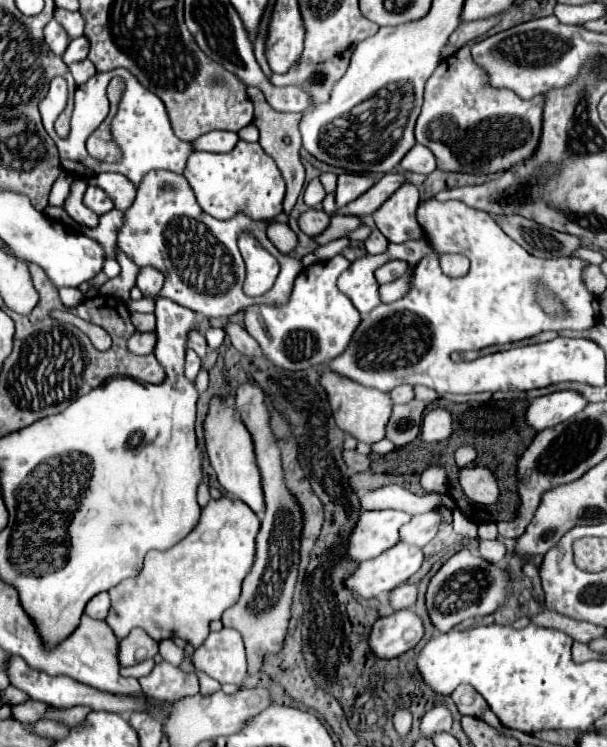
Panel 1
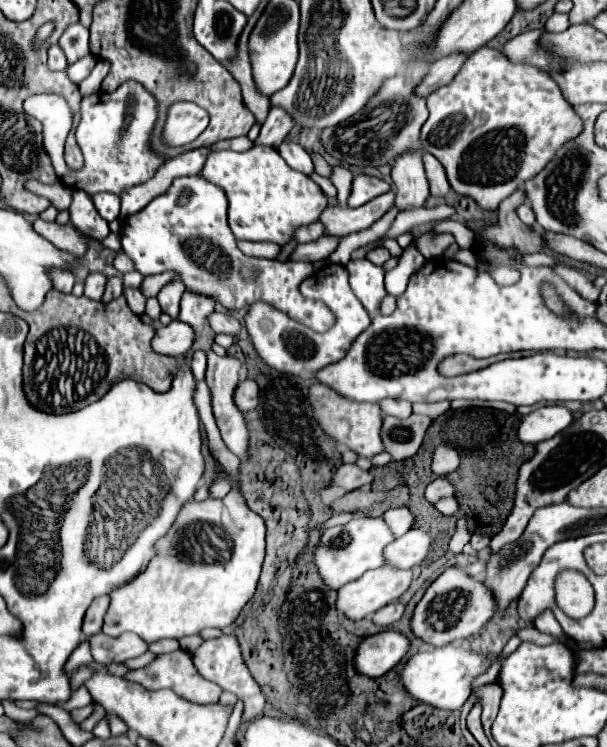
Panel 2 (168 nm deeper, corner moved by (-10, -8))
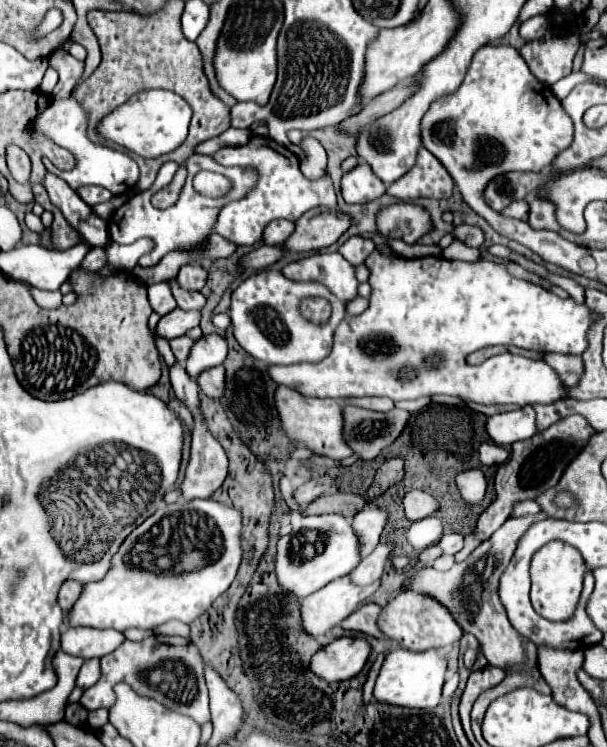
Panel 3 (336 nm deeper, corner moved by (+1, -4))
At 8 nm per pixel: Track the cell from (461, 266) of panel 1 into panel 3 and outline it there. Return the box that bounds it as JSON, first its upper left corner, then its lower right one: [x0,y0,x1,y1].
[283,253,357,301]

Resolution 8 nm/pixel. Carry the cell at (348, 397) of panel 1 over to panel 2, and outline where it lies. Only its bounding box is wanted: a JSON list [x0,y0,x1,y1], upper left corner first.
[310,383,384,457]

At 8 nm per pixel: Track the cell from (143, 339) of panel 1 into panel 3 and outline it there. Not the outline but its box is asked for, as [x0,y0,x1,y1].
[157,307,201,339]

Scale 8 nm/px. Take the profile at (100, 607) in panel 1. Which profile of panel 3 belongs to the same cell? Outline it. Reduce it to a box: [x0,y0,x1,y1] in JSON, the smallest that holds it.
[57,579,83,619]

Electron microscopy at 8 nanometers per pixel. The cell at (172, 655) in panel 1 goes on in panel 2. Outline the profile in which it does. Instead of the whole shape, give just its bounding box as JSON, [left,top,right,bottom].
[190,635,266,719]

